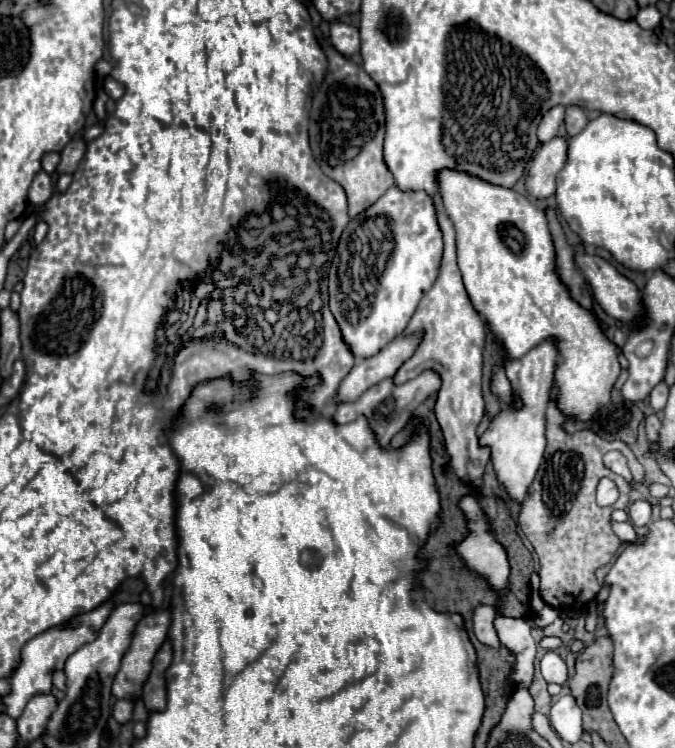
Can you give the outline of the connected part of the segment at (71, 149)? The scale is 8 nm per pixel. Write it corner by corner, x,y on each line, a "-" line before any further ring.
74,139
70,141
62,153
60,153
60,163
58,163
58,173
72,173
70,169
76,169
82,155
84,155
84,149
86,149
86,143
82,139

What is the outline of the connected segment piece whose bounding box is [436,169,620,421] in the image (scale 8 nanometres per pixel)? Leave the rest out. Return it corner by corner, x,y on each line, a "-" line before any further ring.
442,169
438,171
436,181
444,211
456,229
458,267
474,309
488,321
496,339
506,347
510,359
522,357
544,339
558,339
562,363
554,375
554,399
568,419
588,421
598,407
610,401
610,389
620,375
618,351
616,345
602,333
594,315
572,301
566,285
558,279
554,267
554,243
546,213
534,207
528,197
516,193
514,189
486,183
476,175
466,175
466,171

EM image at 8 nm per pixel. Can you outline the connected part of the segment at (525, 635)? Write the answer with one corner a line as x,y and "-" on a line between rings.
498,613
494,625
502,645
516,655
516,665
510,675
510,683
518,687
530,687
534,679
534,657
536,657
536,643
530,635
532,621
510,619

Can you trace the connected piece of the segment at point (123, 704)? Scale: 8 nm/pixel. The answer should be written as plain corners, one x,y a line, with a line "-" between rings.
116,701
112,715
118,723
126,723
132,719
132,703
130,701

